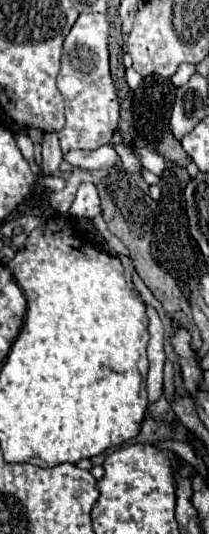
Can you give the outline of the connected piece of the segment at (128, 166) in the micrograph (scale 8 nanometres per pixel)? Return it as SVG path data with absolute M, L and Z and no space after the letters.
M109 143L119 154L122 166L127 172L140 172L142 164L138 158L124 145L117 145Z

